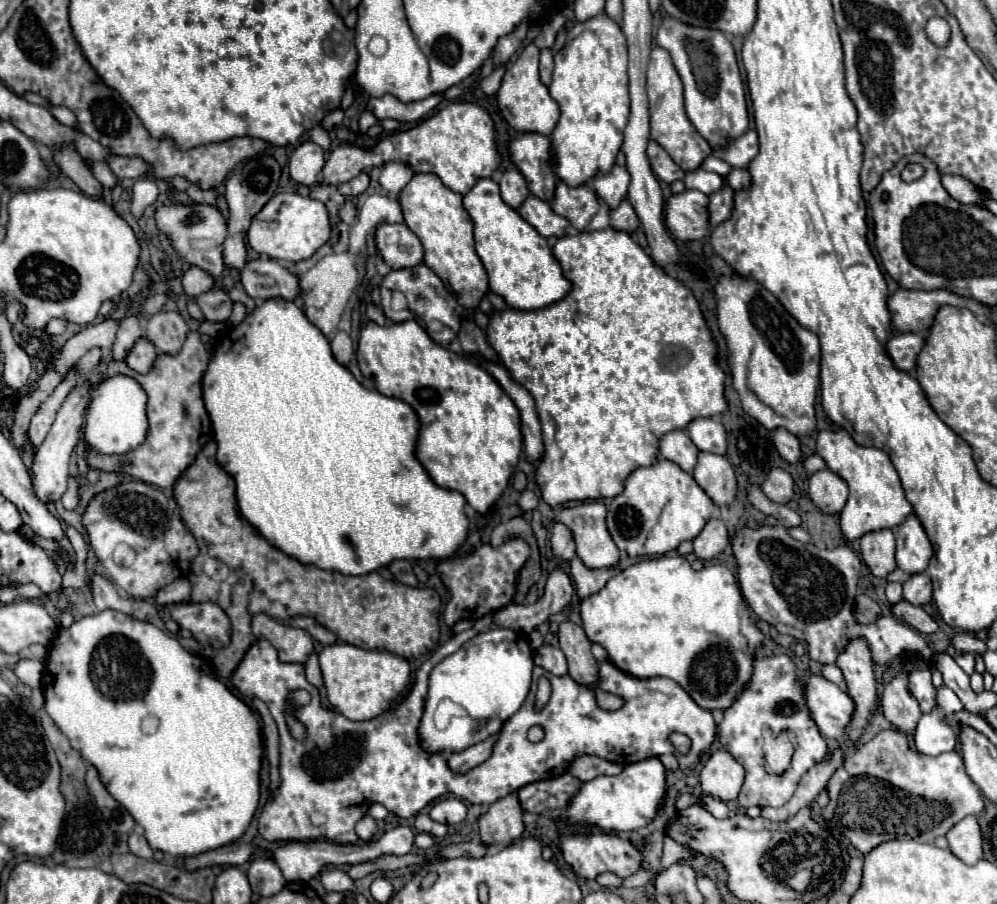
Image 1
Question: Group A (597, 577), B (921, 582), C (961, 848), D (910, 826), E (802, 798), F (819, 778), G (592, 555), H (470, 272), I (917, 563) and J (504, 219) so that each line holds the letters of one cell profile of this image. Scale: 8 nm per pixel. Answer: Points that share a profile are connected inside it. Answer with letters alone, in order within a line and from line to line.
A
B
C
D
E F
G
H
I
J

